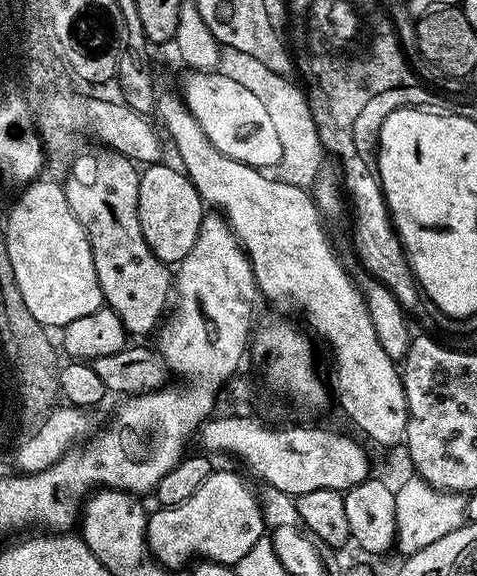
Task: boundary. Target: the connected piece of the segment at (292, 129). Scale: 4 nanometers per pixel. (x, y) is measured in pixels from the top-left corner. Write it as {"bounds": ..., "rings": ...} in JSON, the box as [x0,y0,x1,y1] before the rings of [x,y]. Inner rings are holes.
{"bounds":[220,48,326,189],"rings":[[[230,48],[221,51],[220,70],[221,73],[231,77],[232,80],[239,81],[244,88],[255,93],[267,109],[281,148],[281,160],[276,167],[276,177],[282,183],[311,189],[321,177],[320,164],[326,154],[319,140],[305,91],[292,83],[294,81],[289,77],[277,75],[253,56]]]}

